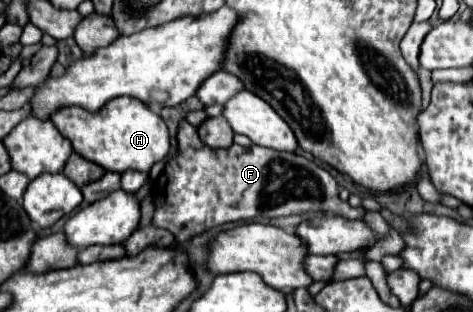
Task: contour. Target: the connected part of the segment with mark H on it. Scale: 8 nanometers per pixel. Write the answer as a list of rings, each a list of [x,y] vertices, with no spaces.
[[[112,98],[96,112],[78,106],[64,106],[56,110],[50,120],[72,142],[76,154],[96,162],[108,172],[124,172],[128,168],[150,172],[150,168],[170,152],[170,134],[164,120],[136,98]]]

